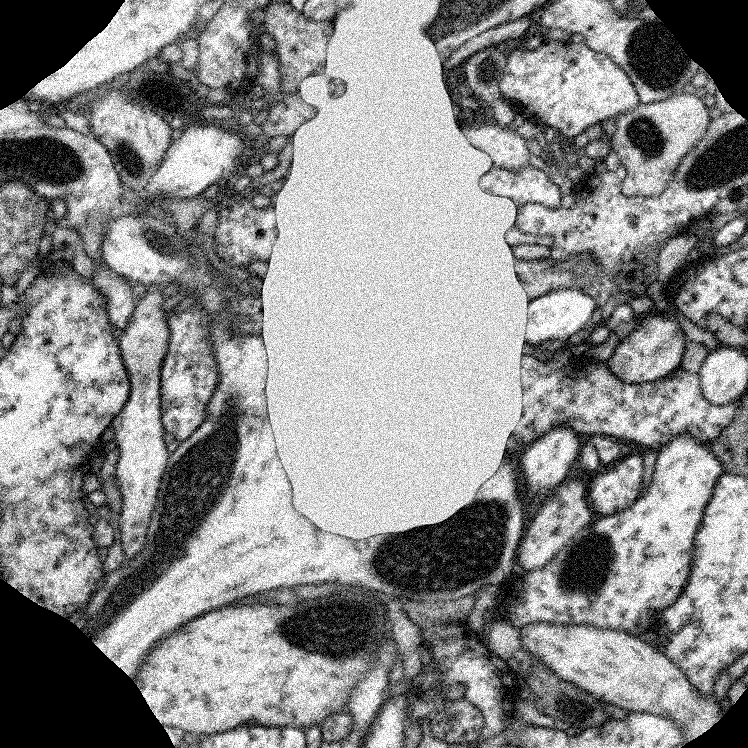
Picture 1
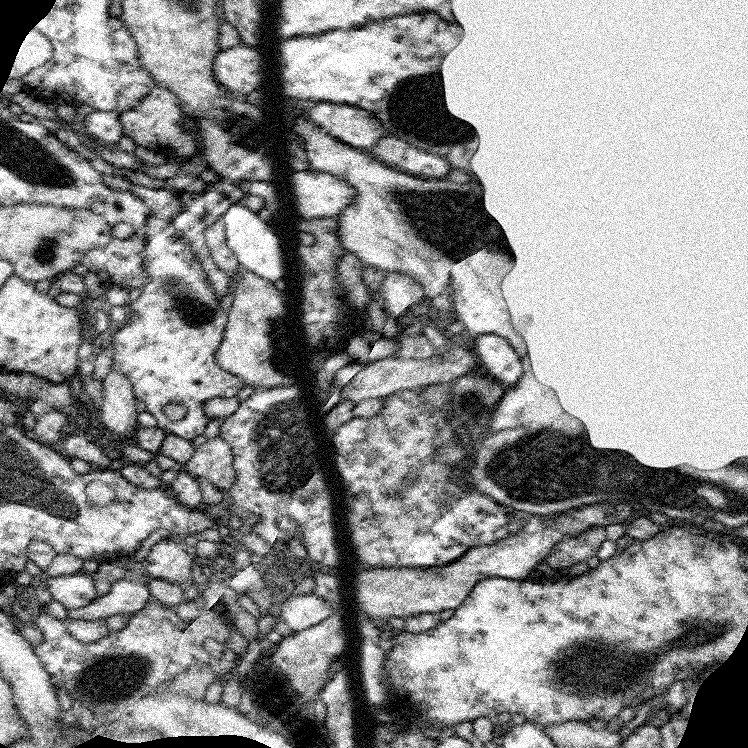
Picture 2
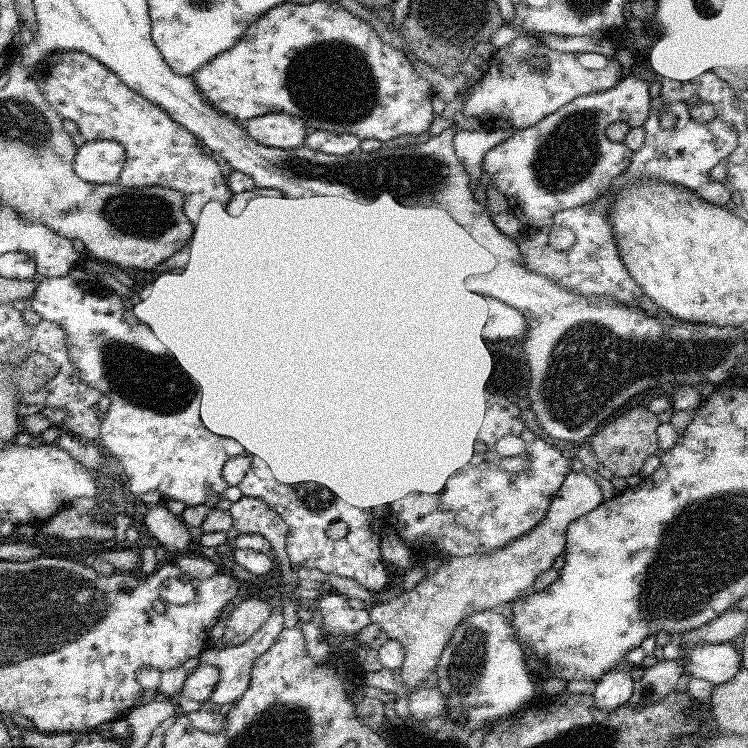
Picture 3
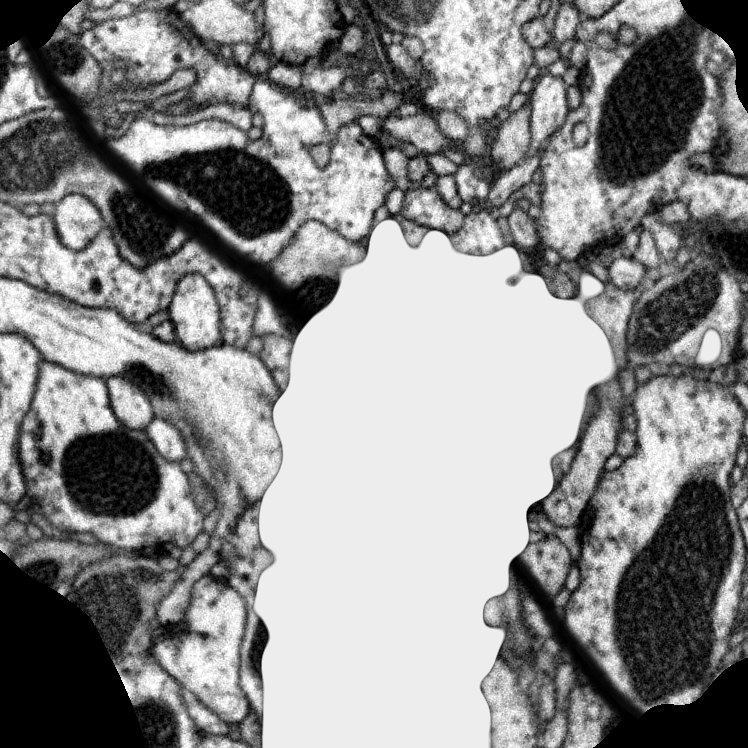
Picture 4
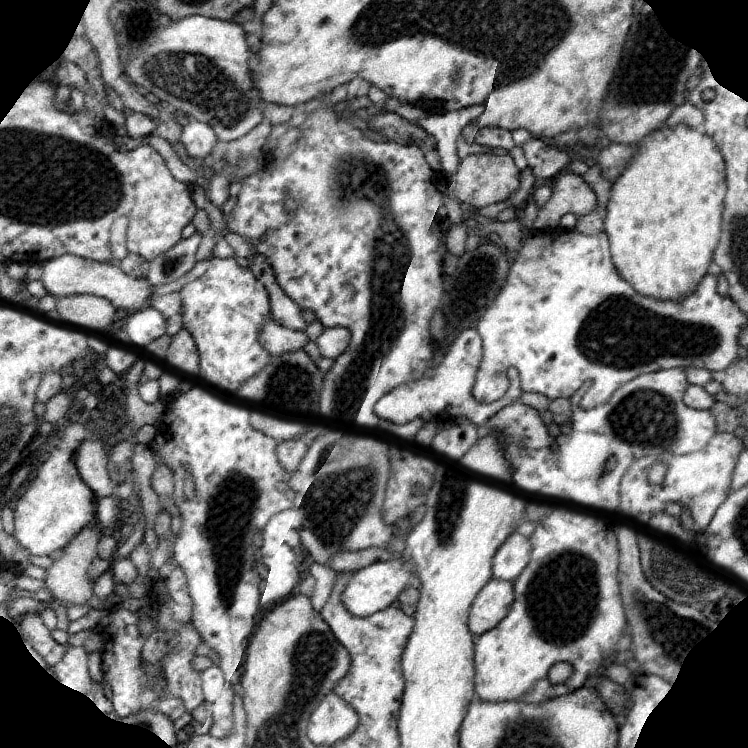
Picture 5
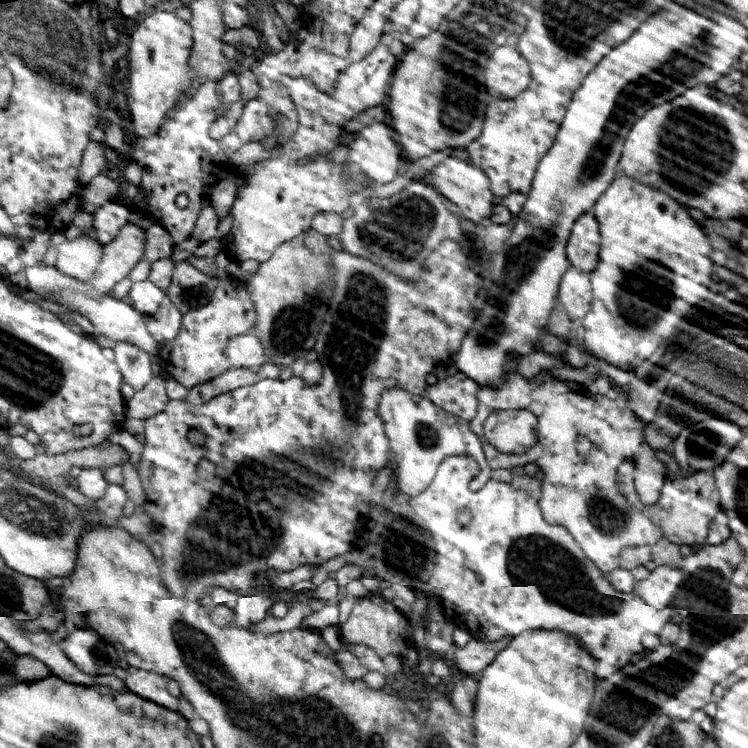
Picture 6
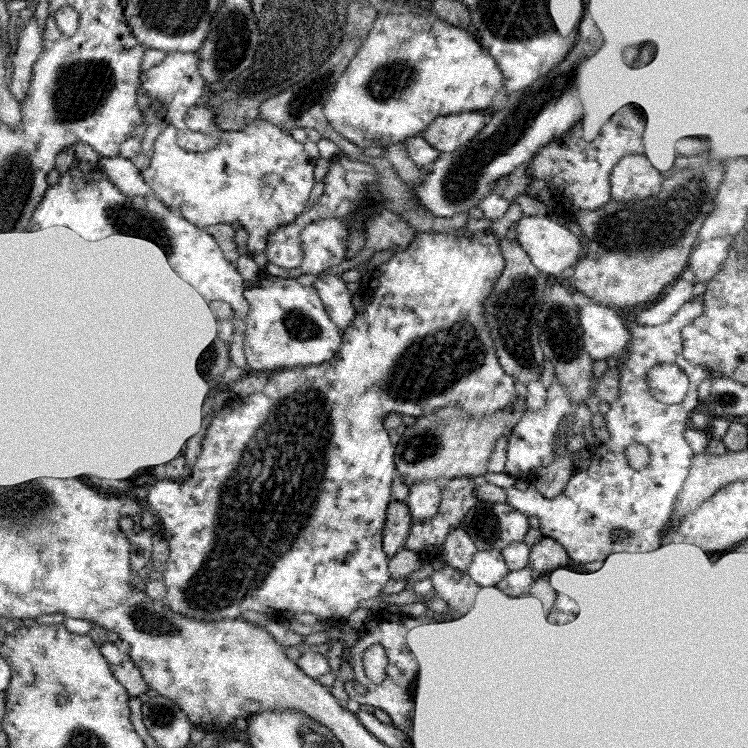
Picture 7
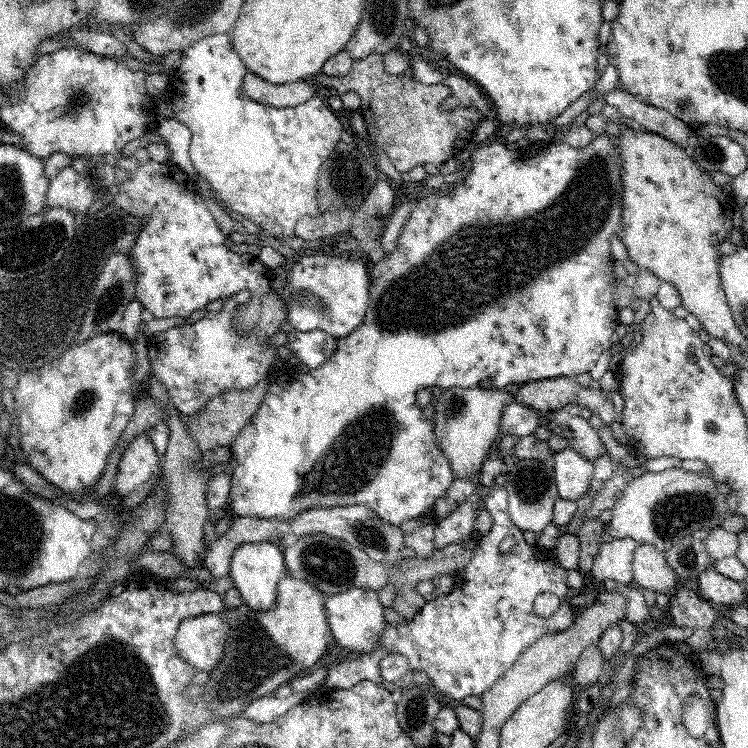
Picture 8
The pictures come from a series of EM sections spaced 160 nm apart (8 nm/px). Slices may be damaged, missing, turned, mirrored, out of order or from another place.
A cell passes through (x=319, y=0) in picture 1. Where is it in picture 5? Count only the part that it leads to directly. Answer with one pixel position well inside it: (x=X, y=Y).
(x=67, y=274)

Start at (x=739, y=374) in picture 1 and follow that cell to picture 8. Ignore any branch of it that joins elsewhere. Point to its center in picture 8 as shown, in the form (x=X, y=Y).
(x=201, y=641)

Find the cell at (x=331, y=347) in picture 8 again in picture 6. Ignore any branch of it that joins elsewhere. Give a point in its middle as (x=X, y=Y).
(x=456, y=395)

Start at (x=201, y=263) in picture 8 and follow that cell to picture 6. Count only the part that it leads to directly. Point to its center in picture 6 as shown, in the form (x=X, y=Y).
(x=582, y=439)

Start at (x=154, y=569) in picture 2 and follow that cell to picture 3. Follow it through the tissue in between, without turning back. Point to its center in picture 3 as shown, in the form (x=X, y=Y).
(x=248, y=616)

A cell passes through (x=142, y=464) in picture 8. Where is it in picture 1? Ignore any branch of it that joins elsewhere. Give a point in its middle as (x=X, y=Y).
(x=616, y=486)

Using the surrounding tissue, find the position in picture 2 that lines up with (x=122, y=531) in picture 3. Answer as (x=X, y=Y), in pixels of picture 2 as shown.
(x=78, y=417)

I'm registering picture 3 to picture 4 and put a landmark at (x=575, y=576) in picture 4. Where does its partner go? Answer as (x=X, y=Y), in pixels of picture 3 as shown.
(x=643, y=474)

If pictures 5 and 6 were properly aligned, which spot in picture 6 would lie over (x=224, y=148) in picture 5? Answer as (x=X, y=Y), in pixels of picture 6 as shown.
(x=116, y=479)

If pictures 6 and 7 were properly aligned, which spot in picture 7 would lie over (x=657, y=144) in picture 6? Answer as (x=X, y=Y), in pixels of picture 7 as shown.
(x=539, y=39)

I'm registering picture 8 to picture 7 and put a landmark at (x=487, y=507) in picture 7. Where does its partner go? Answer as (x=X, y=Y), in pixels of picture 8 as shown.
(x=512, y=482)

